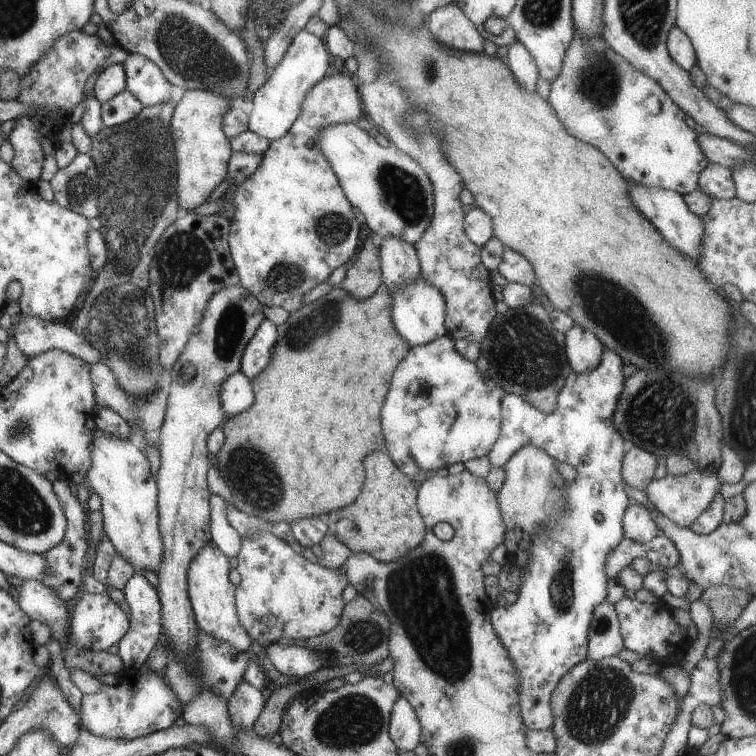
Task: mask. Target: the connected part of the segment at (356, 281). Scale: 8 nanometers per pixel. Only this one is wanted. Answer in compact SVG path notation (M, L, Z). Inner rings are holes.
M373 236L367 237L357 258L353 260L353 264L346 270L345 277L338 284L354 300L369 299L382 282L375 240Z

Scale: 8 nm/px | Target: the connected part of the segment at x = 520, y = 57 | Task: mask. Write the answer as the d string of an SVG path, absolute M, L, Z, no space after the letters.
M515 40L507 46L507 68L522 90L534 91L538 78L538 69L525 46Z

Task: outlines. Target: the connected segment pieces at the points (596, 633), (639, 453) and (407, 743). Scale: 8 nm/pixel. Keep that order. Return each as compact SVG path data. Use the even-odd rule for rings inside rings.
M605 599L593 608L587 641L586 659L592 662L617 655L624 648L614 606Z
M627 445L620 471L623 483L633 489L644 491L653 479L656 460L652 453L634 445Z
M402 697L393 704L388 732L399 752L413 751L422 738L417 716L411 704Z

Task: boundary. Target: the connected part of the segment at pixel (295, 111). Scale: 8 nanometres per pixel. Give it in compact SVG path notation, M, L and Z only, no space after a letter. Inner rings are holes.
M304 29L294 35L266 82L253 95L253 110L248 115L248 131L267 141L279 139L289 131L291 124L299 116L306 93L330 72L330 55L323 43Z

